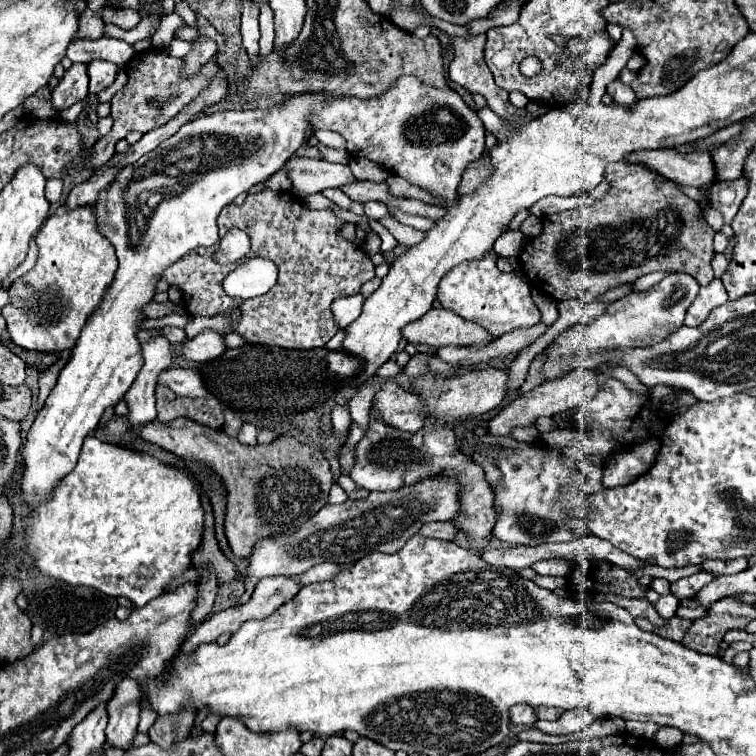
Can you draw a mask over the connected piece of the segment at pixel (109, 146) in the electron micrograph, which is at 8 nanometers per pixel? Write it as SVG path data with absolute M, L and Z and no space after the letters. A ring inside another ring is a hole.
M148 49L144 53L138 53L130 59L130 63L126 65L126 73L128 73L128 83L124 85L122 93L116 93L112 97L112 119L114 125L110 129L110 133L106 137L102 137L92 153L84 159L84 167L86 169L98 169L100 165L106 165L108 159L116 153L114 145L124 139L130 131L142 131L148 133L160 125L164 125L166 121L170 121L184 105L188 105L196 95L198 89L206 87L206 81L210 81L210 77L218 71L216 63L208 63L204 65L202 73L192 77L192 79L182 79L180 77L180 69L182 69L184 61L182 59L174 59L168 57L164 51L160 49Z

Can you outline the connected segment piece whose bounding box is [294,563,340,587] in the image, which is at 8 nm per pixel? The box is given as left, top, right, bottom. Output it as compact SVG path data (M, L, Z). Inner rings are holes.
M320 563L320 565L314 565L312 569L308 569L306 573L302 575L294 575L296 583L300 583L302 587L308 585L308 583L316 583L316 581L324 581L324 579L332 579L334 573L338 573L340 567L336 563Z

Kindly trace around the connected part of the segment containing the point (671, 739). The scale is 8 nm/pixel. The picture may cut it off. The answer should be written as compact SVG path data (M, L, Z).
M660 727L654 735L654 739L658 739L660 745L666 745L666 747L678 747L682 743L682 731L676 729L676 727Z

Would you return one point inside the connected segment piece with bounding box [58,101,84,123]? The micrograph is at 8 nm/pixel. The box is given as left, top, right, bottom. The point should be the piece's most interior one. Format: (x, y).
(69, 116)

